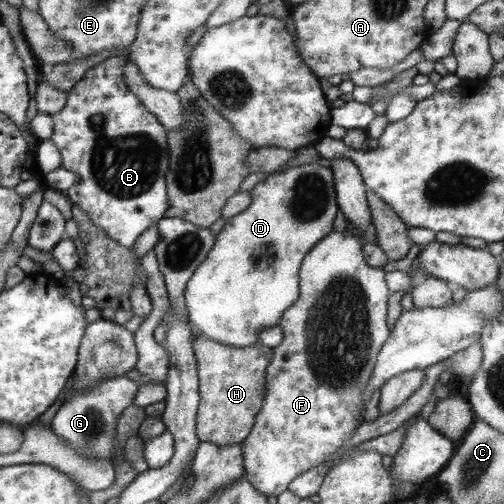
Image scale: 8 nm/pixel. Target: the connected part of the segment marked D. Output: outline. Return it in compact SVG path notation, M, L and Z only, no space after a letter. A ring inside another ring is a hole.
M320 162L276 171L260 180L251 192L251 205L224 223L216 236L213 251L193 274L185 290L189 320L194 329L216 342L235 347L258 342L258 334L264 328L277 325L285 310L297 301L300 264L318 242L334 231L334 218L340 207L333 170Z

